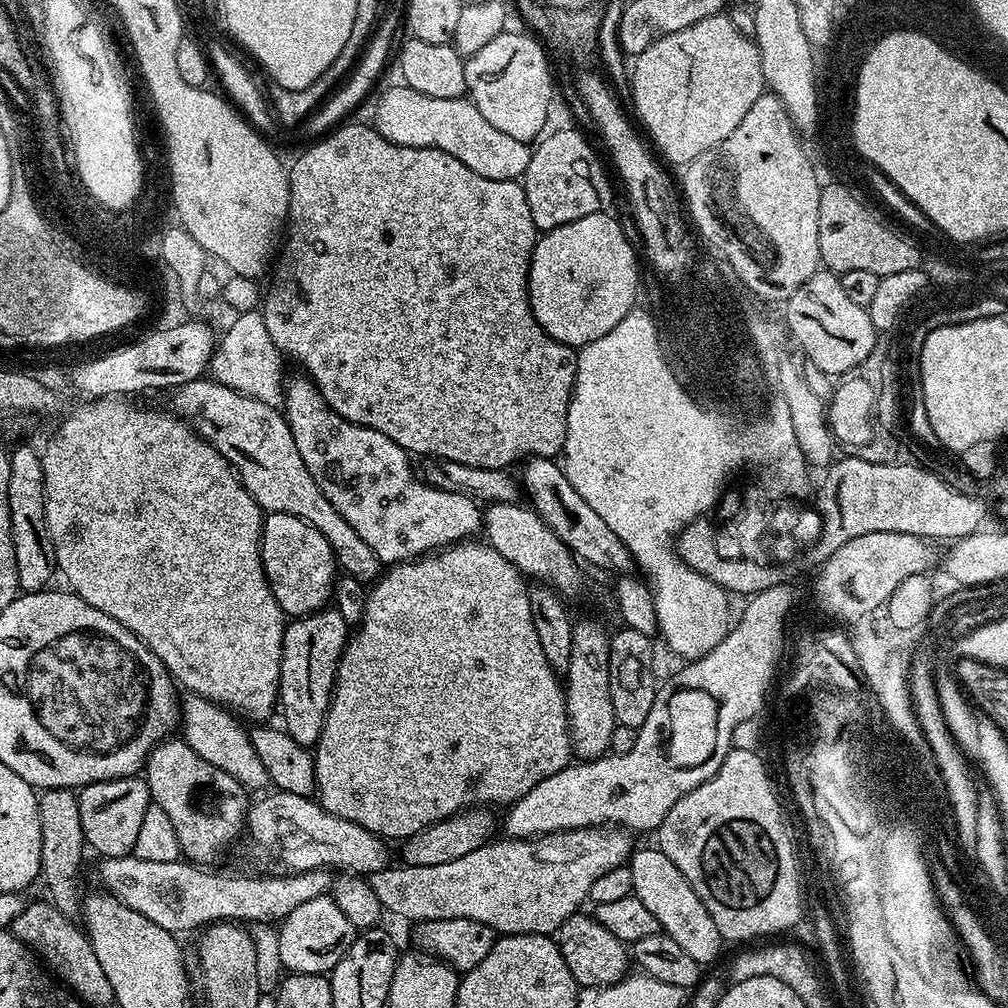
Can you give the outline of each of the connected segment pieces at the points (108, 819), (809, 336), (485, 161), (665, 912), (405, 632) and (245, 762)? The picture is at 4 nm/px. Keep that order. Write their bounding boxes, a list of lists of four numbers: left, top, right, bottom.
[[76,775,153,860],[786,271,878,378],[372,82,532,181],[627,847,726,966],[314,538,573,842],[178,695,270,789]]

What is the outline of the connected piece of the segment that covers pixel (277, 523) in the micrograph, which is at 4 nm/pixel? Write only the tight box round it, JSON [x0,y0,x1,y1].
[260,513,338,617]

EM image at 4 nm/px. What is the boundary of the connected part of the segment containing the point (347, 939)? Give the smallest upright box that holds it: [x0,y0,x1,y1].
[278,895,358,974]

